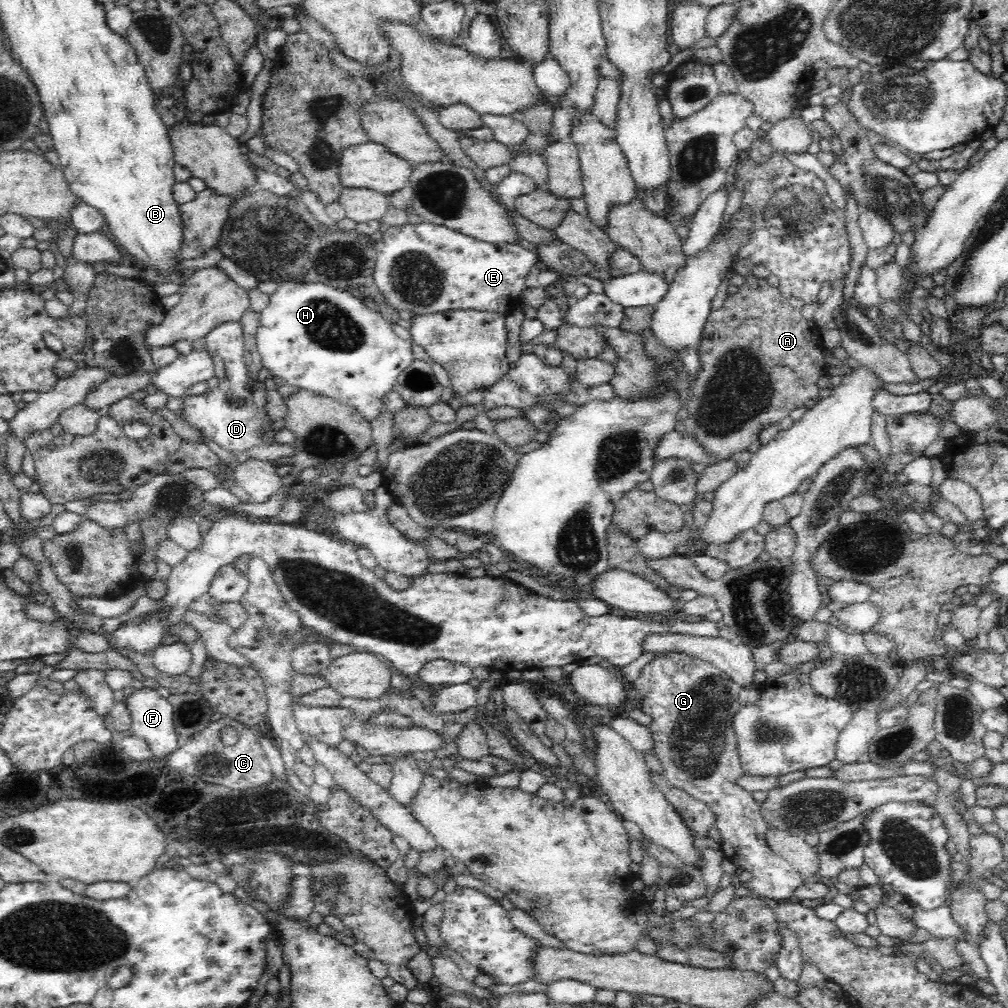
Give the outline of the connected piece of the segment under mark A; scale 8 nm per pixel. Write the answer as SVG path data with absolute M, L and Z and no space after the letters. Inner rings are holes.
M736 258L733 263L732 271L744 276L746 282L736 294L726 295L722 308L708 315L697 353L702 368L690 382L690 395L686 401L685 432L693 436L709 454L722 459L747 450L762 430L778 425L794 408L806 406L806 400L818 399L818 380L830 376L828 352L824 351L819 329L802 317L800 309L792 308L789 300L777 288L770 287L766 279L753 276L754 267L748 259ZM788 388L792 388L790 398L786 396L790 392Z

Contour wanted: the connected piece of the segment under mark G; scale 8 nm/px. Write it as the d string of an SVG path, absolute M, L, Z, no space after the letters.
M684 652L656 656L633 682L642 696L637 706L652 716L650 735L664 777L674 787L686 791L715 814L713 827L721 833L720 851L737 867L752 872L745 889L773 901L793 900L795 890L806 879L766 843L766 824L761 803L739 785L744 770L739 760L739 738L734 719L739 714L740 685L708 661Z

